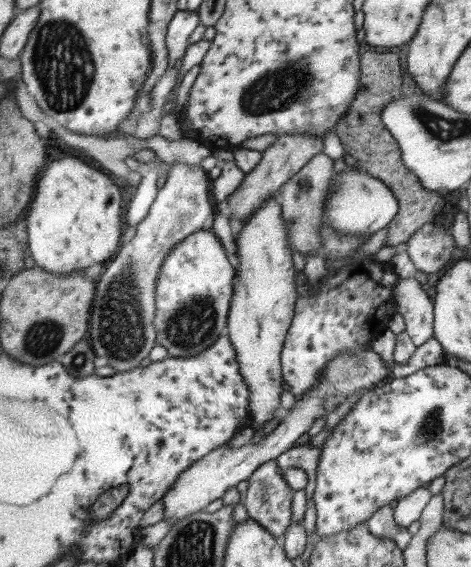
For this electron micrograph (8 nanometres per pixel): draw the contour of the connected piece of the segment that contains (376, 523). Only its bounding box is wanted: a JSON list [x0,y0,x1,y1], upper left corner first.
[368,505,413,550]

